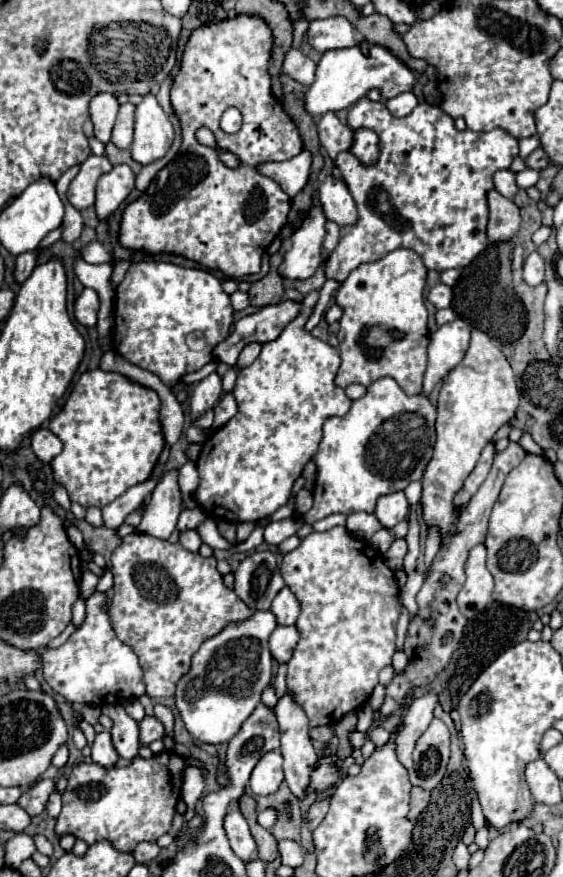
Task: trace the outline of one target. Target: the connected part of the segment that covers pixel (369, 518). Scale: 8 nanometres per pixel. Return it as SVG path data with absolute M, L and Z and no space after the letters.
M352 513L346 517L346 529L352 535L368 541L378 529L382 529L382 525L374 513Z

